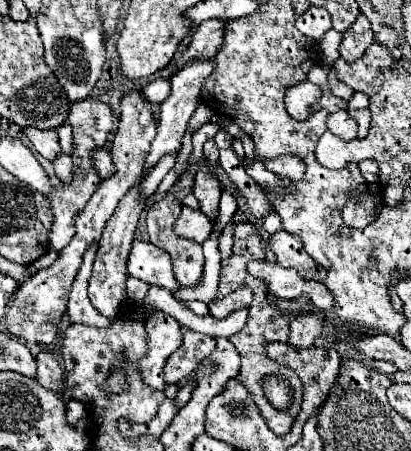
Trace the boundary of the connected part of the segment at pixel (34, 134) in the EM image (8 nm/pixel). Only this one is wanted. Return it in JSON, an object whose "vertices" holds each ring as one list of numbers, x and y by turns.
{"vertices":[[24,127,22,129,22,137,30,139,30,143,34,145,34,149,54,161,56,155,60,153,60,143,58,143,58,131,56,129,36,129,36,127]]}

